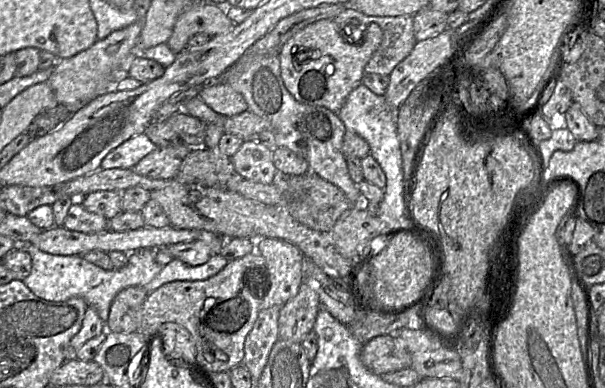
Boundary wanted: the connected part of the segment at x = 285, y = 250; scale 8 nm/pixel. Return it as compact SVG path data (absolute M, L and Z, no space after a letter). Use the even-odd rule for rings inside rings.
M244 238L250 239L254 245L254 251L260 253L266 260L268 280L265 288L265 296L259 304L259 311L273 306L283 306L295 297L301 284L304 282L303 254L299 248L289 241L278 238Z

